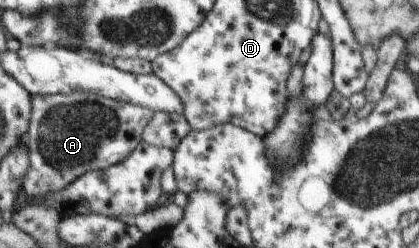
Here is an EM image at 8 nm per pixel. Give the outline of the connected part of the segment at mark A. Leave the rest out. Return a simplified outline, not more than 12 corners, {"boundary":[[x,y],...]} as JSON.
{"boundary":[[86,91],[32,95],[28,198],[126,160],[156,114]]}

